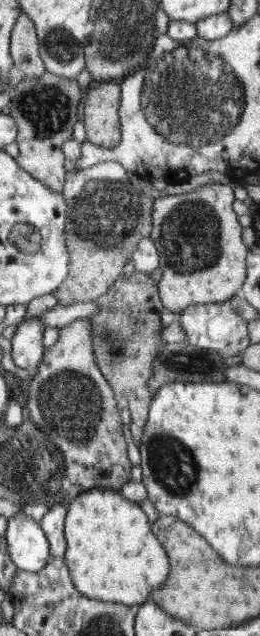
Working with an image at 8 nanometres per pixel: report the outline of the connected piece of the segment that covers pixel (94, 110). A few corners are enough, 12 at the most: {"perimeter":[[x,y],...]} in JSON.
{"perimeter":[[92,85],[87,141],[122,142],[121,85]]}

